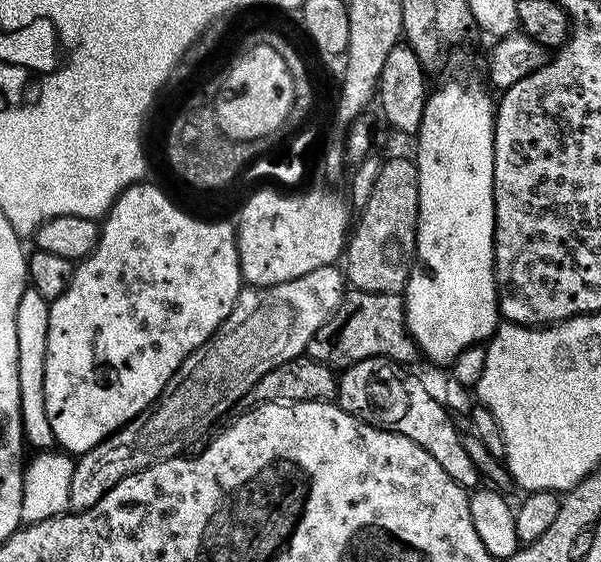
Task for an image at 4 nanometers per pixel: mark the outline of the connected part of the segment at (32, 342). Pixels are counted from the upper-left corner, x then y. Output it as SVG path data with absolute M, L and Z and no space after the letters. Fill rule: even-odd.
M26 287L23 298L19 298L17 311L17 370L19 376L19 400L21 426L24 435L33 444L49 446L54 443L51 426L45 413L45 395L43 394L43 374L47 358L47 322L49 321L50 301L39 295L39 290Z

